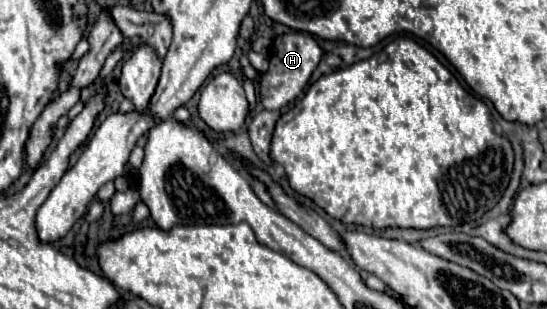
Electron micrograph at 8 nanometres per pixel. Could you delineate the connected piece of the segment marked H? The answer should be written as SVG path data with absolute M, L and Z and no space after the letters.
M288 32L288 34L276 36L272 54L270 54L270 68L258 80L262 106L266 110L278 110L278 108L286 106L288 102L292 102L306 88L320 58L322 58L322 48L314 36L310 36L306 32Z

